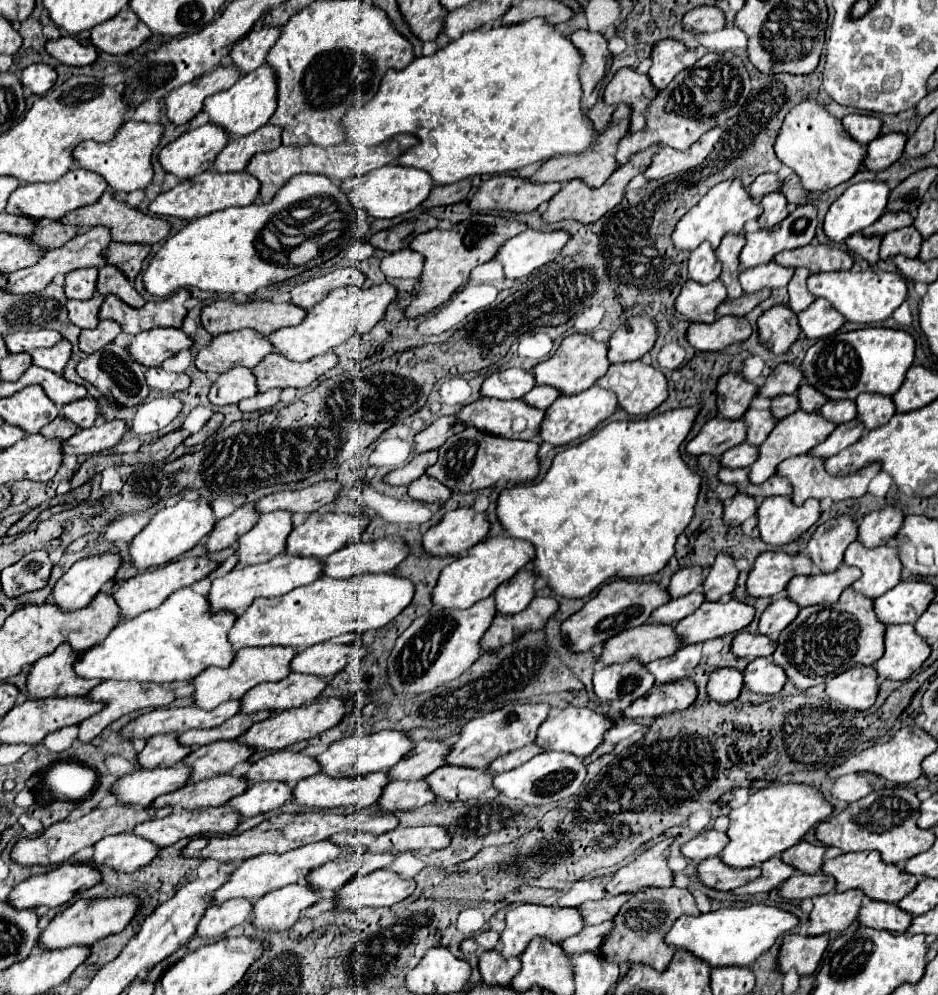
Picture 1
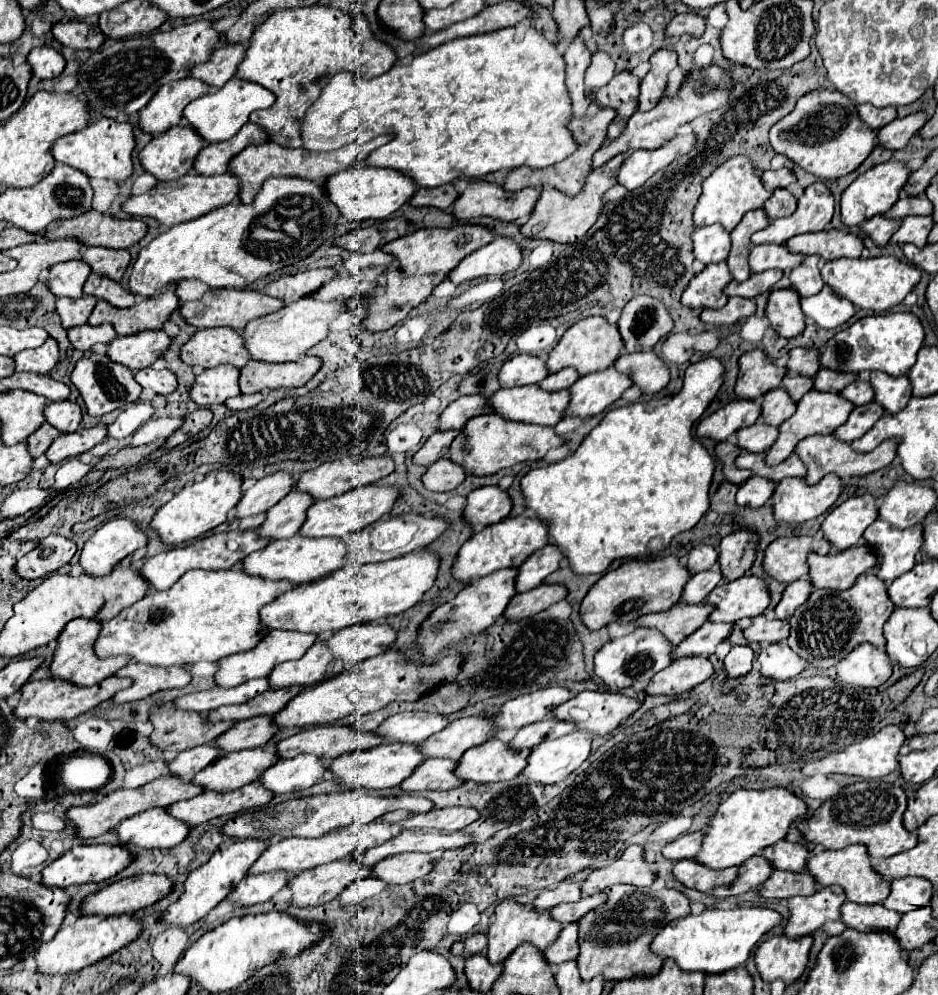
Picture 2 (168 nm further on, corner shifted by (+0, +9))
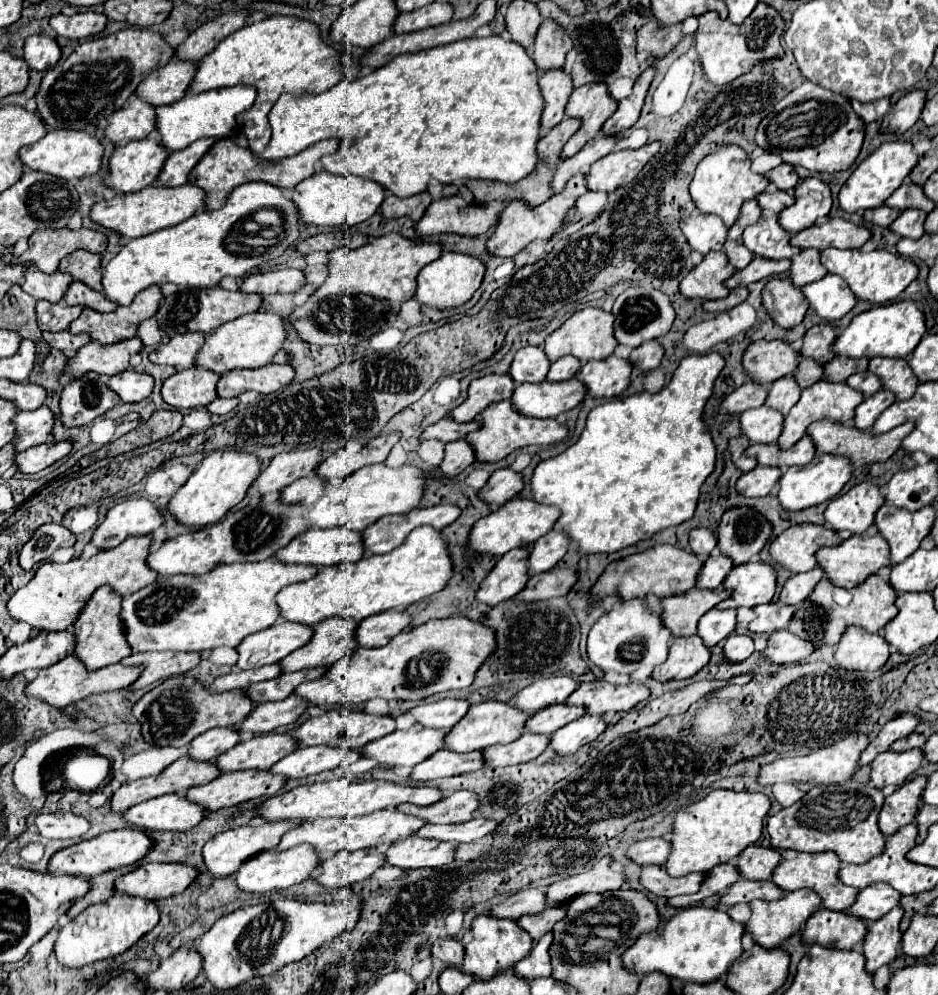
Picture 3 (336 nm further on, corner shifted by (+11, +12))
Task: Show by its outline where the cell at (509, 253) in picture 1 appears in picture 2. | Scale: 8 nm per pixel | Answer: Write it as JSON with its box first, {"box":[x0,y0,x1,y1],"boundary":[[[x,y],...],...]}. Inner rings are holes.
{"box":[448,237,522,285],"boundary":[[[496,237],[492,243],[476,249],[476,253],[470,253],[468,257],[462,259],[462,263],[456,265],[456,271],[450,271],[448,273],[448,279],[456,285],[460,283],[466,283],[466,281],[472,281],[472,279],[478,279],[478,277],[502,277],[504,273],[512,273],[520,267],[522,263],[522,249],[512,241],[512,239],[506,239],[506,237]]]}

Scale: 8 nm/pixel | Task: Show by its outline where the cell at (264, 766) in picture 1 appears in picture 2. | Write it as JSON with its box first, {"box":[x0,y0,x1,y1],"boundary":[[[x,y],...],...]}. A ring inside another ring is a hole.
{"box":[278,725,384,761],"boundary":[[[316,725],[278,743],[280,759],[292,759],[300,753],[312,753],[332,761],[356,749],[370,749],[384,743],[376,731],[358,731],[348,725]]]}

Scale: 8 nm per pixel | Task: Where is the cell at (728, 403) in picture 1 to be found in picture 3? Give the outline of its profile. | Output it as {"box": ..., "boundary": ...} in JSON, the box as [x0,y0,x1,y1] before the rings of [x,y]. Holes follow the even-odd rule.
{"box":[743,340,799,384],"boundary":[[[757,340],[757,342],[751,342],[749,344],[749,348],[745,350],[745,354],[743,354],[743,370],[745,370],[745,374],[755,382],[755,384],[771,384],[771,382],[775,382],[775,380],[779,380],[779,378],[783,378],[783,376],[789,376],[789,374],[793,374],[793,368],[799,364],[799,356],[797,356],[797,352],[789,346],[789,344],[785,344],[783,340],[771,340],[771,342],[767,342],[767,340]]]}

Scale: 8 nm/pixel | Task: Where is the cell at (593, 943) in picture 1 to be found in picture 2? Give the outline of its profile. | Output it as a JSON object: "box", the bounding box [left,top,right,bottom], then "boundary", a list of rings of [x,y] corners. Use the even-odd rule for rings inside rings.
{"box":[544,923,578,965],"boundary":[[[568,923],[562,927],[558,939],[544,951],[544,959],[550,965],[560,965],[568,959],[578,957],[578,923]]]}

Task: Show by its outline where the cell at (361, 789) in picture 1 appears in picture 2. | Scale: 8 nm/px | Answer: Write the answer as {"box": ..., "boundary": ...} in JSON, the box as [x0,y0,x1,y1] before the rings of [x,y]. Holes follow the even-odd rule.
{"box":[330,743,424,789],"boundary":[[[382,743],[372,749],[352,751],[336,757],[330,763],[330,771],[344,787],[364,787],[364,789],[384,789],[400,785],[412,775],[412,771],[424,763],[424,755],[418,743]]]}

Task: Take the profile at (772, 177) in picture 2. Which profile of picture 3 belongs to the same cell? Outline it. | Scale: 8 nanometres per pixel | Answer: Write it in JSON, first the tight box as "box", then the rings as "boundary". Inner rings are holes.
{"box":[765,164,799,194],"boundary":[[[781,164],[781,166],[773,168],[773,170],[769,170],[765,176],[769,178],[771,184],[775,184],[779,190],[785,190],[785,192],[789,192],[789,194],[793,192],[793,188],[795,188],[797,182],[799,182],[799,176],[797,176],[795,168],[789,166],[789,164]]]}

